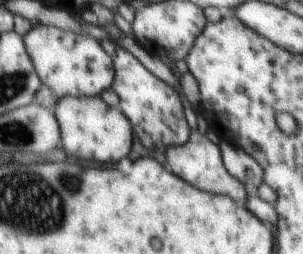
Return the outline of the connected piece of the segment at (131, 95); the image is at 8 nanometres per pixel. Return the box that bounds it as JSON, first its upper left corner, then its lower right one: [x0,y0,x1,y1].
[101,39,191,149]

